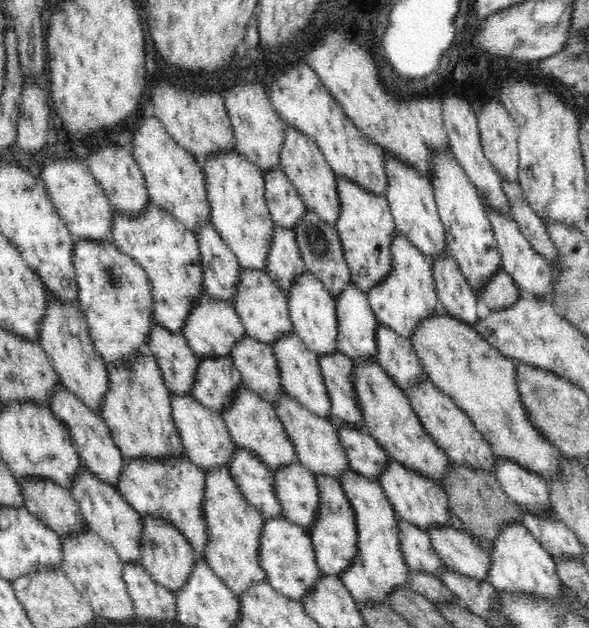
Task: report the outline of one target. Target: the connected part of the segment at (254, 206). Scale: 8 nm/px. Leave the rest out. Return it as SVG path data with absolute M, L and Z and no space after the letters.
M235 150L212 155L201 167L211 207L211 223L217 233L233 251L242 267L265 271L276 225L265 199L264 173Z

